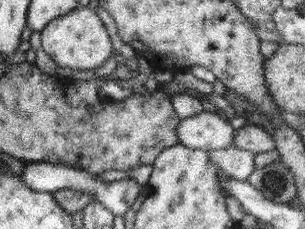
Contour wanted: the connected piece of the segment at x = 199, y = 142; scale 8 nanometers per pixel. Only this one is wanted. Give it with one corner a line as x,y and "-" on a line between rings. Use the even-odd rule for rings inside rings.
203,111
199,115
180,119
177,136
179,144
209,152
233,147
235,128
229,119
219,117
216,112

